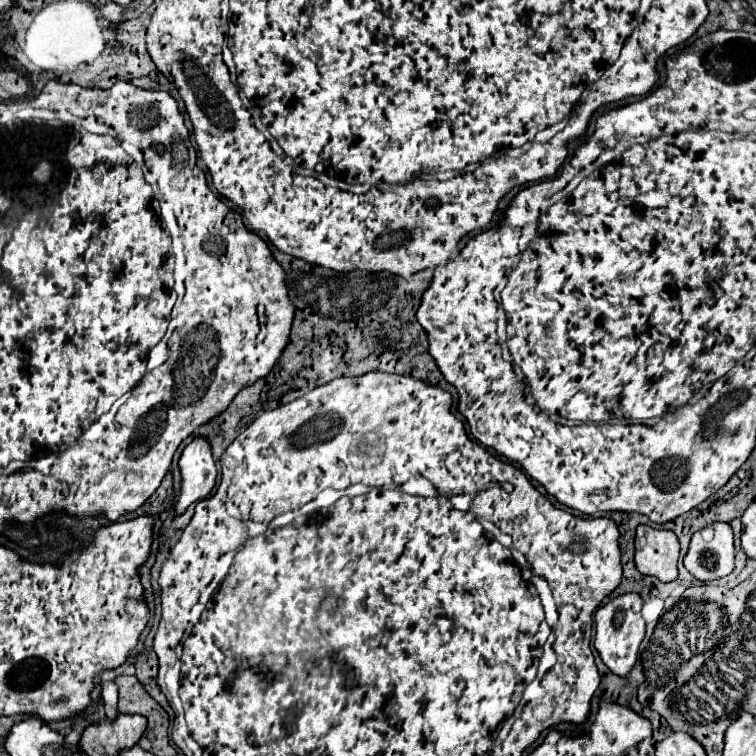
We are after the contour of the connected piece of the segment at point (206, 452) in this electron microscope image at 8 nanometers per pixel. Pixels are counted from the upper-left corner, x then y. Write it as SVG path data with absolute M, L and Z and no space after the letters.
M195 439L183 449L179 459L181 493L175 501L175 515L181 515L191 503L205 499L215 487L217 467L211 455L211 447L205 439Z

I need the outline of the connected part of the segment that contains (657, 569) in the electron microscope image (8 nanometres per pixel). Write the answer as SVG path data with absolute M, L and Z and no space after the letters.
M647 525L637 527L635 537L635 565L641 575L657 577L661 583L675 581L679 561L679 541L673 531L653 529Z

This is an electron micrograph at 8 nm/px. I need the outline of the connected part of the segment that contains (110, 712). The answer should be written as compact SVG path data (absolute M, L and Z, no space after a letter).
M103 679L101 681L101 695L103 695L103 701L105 701L105 711L107 711L107 717L117 717L117 695L119 695L119 689L113 681L107 681Z

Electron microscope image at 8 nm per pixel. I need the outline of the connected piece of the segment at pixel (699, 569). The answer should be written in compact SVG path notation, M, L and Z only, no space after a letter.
M713 523L697 531L685 555L685 567L699 581L727 577L735 569L735 547L731 525Z

